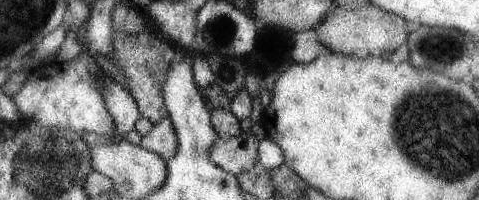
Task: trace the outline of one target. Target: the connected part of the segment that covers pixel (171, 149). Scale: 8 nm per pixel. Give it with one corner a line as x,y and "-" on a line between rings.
163,114
162,119
153,125
151,131
142,136
141,146
166,161
175,156
176,134
173,123
167,115

